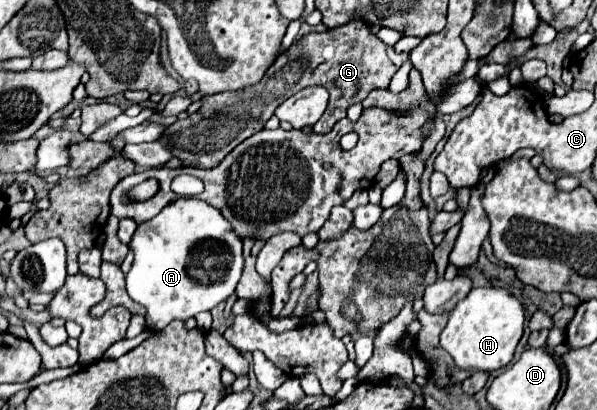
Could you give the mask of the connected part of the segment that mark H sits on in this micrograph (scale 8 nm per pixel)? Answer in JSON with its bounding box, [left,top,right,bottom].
[441,288,525,372]

